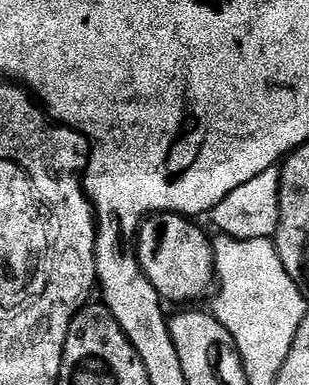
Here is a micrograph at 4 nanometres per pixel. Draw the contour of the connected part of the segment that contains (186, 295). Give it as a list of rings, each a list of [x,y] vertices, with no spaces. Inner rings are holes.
[[[160,213],[139,224],[137,261],[153,289],[157,289],[160,299],[168,304],[194,304],[191,302],[201,298],[207,290],[210,292],[216,282],[212,236],[207,236],[195,223],[198,222],[182,215]]]

